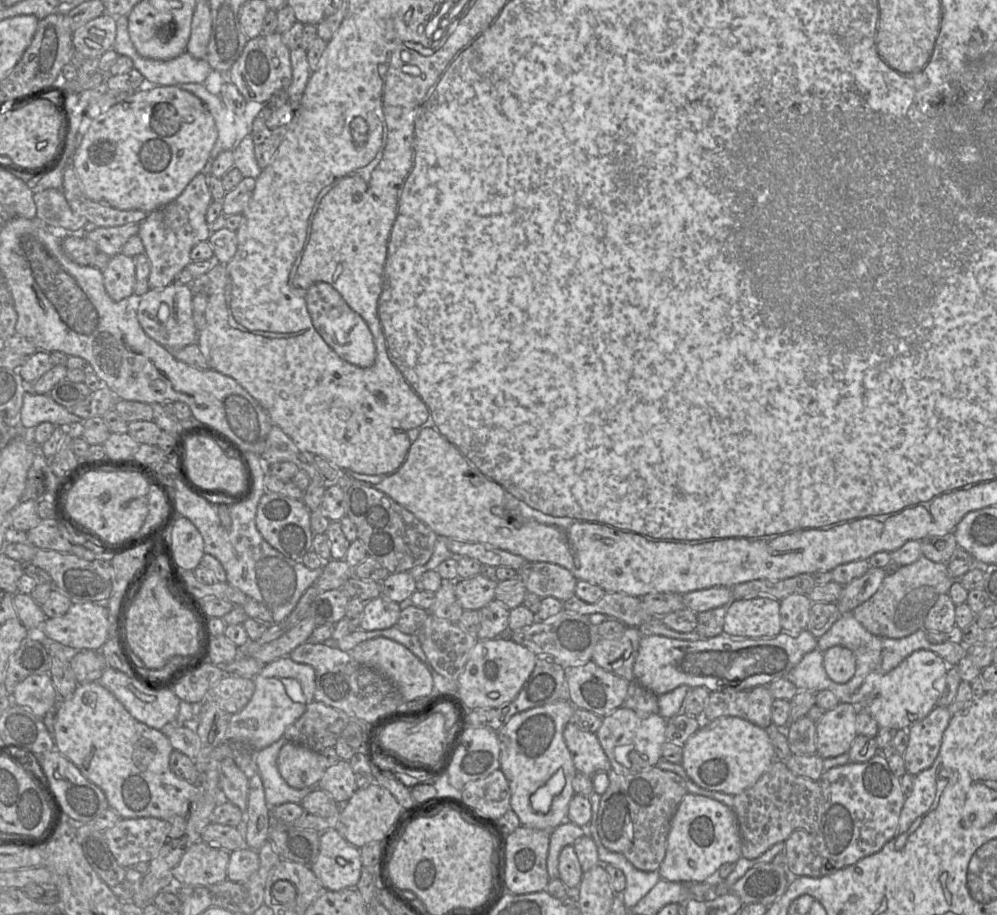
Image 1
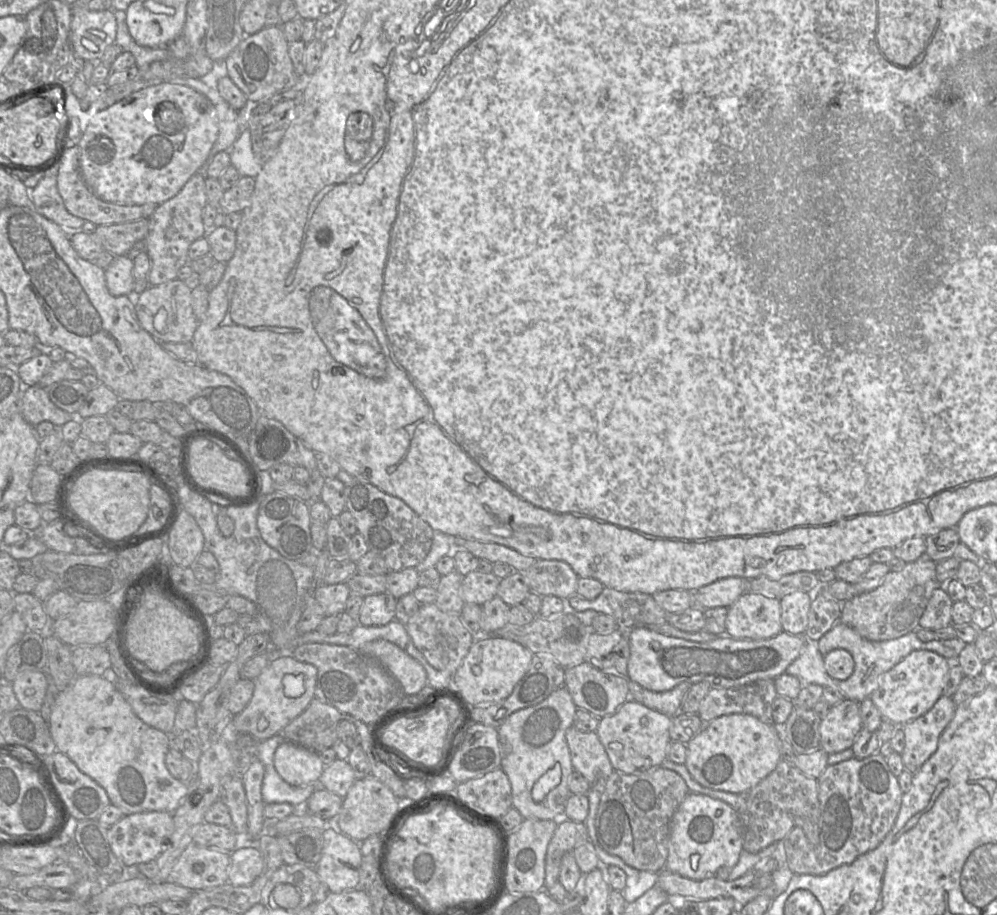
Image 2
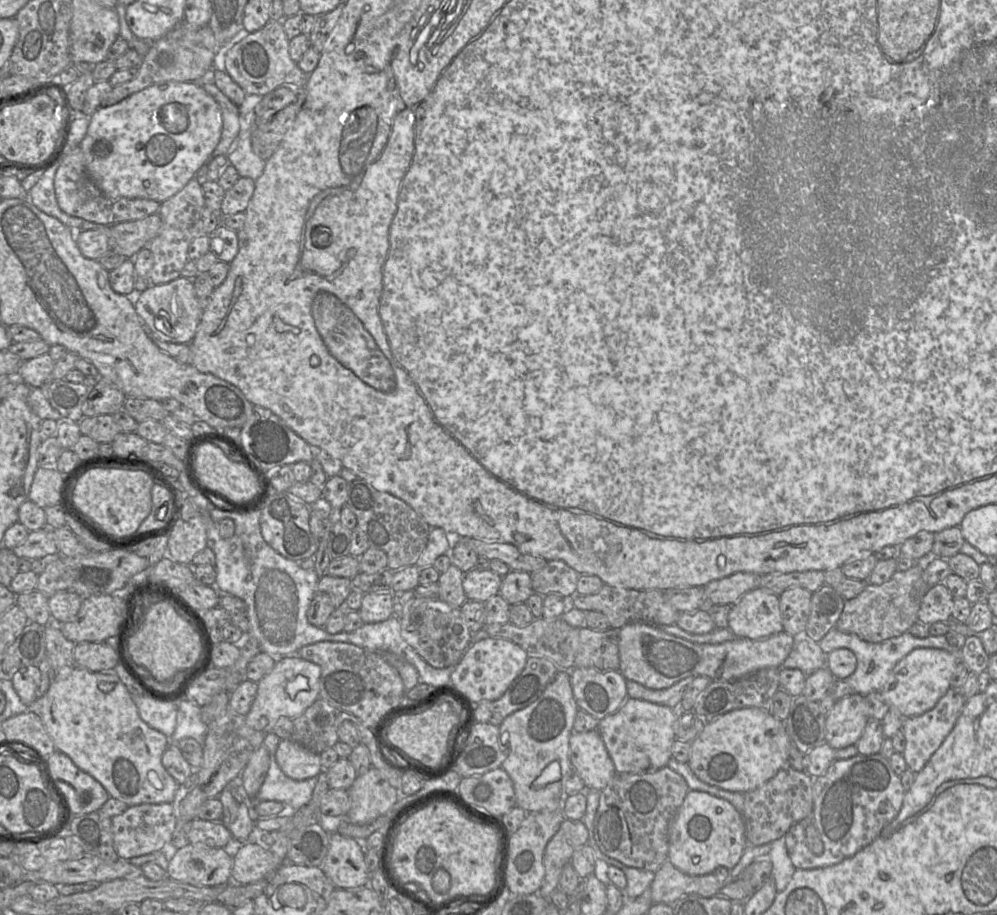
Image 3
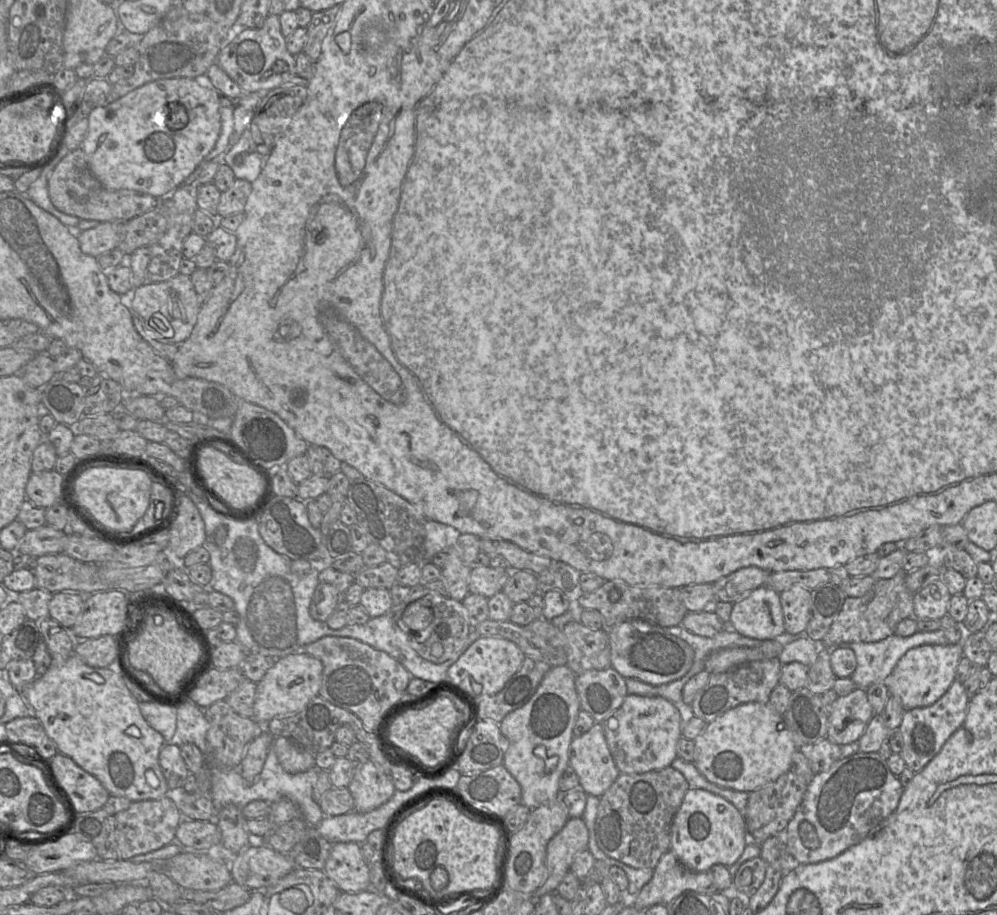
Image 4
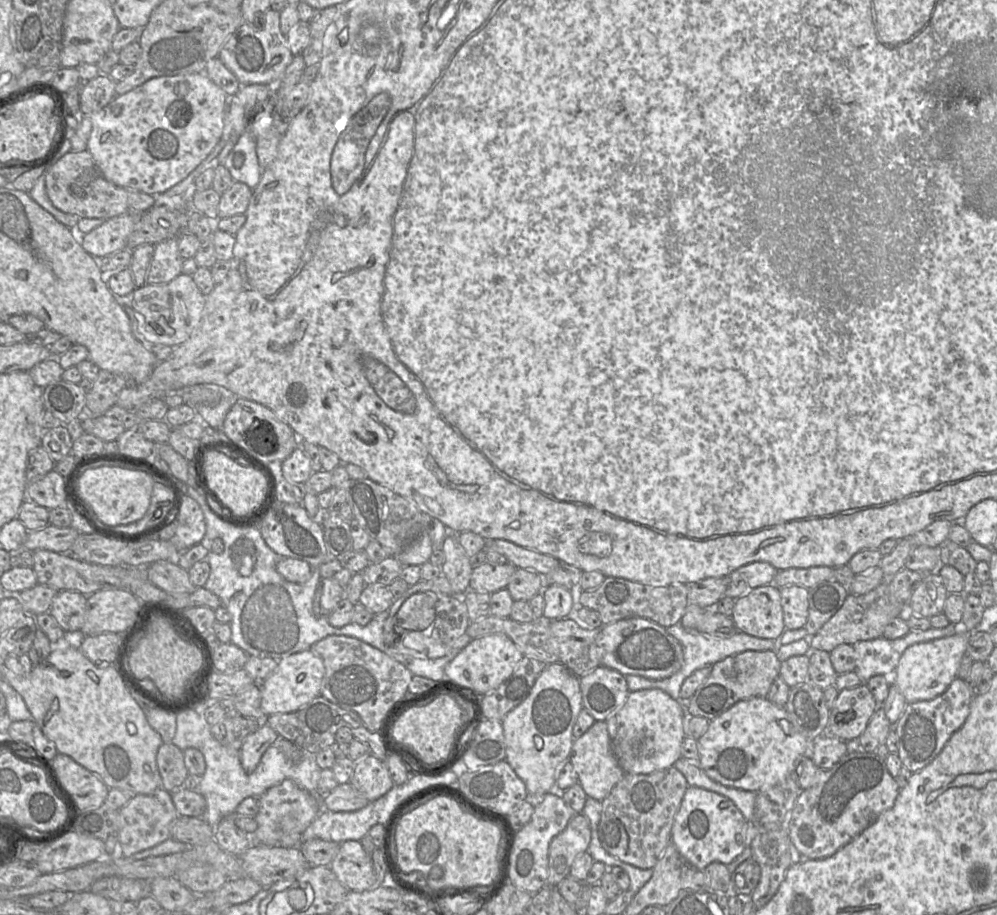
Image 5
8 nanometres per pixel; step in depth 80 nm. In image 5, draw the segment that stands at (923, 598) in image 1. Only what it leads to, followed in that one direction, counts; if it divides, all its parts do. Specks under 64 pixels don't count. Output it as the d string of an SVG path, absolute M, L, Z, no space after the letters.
M887 579L875 589L863 595L849 594L838 611L817 631L809 637L811 651L831 652L841 644L853 645L858 641L882 637L887 624L894 618L907 612L905 603L897 601L889 590Z

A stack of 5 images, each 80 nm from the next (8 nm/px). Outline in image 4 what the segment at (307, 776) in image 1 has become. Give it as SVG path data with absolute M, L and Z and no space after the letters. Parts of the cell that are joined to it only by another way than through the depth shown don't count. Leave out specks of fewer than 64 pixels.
M285 737L274 738L274 750L282 768L291 774L315 767L315 755Z

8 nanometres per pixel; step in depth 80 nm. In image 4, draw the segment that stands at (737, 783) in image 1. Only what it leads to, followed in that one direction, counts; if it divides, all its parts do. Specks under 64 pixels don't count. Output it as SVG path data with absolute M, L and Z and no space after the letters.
M749 702L732 708L708 723L694 740L693 763L710 782L750 793L775 782L790 771L792 754L798 750L783 715L769 703Z

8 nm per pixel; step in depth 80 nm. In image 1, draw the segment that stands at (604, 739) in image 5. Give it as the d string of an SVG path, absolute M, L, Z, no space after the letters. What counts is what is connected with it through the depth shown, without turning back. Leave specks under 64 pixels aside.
M570 721L564 729L563 736L577 772L592 779L597 773L612 769L595 733L582 730Z

